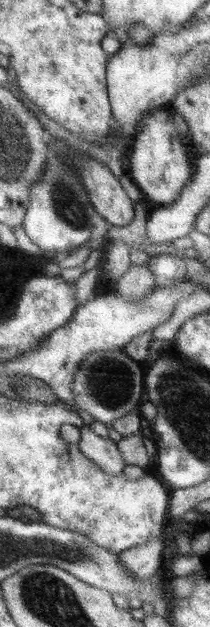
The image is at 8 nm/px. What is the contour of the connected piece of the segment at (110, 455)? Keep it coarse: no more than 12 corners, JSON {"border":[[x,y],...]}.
{"border":[[82,424],[74,450],[112,477],[126,463],[117,442]]}

